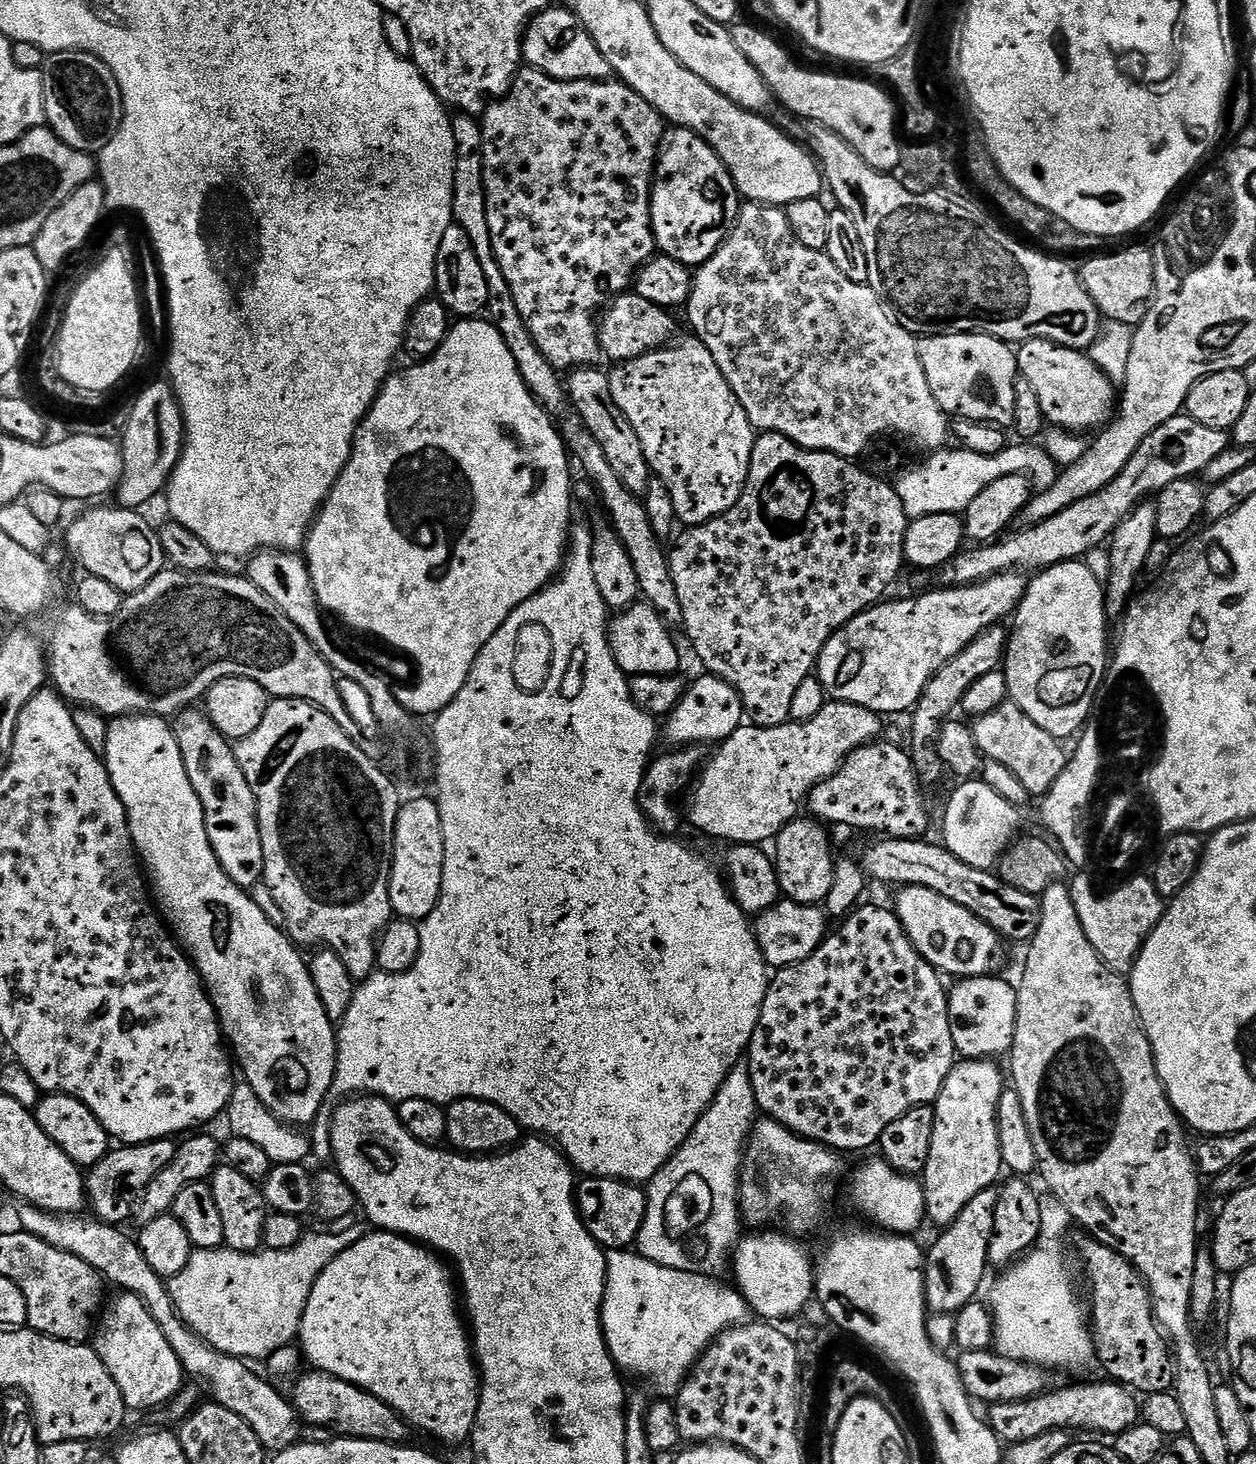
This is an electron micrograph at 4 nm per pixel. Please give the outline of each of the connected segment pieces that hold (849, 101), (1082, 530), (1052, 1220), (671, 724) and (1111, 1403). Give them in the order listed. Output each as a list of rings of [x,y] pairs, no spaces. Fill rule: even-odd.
[[[733,23],[730,28],[734,46],[738,46],[738,50],[750,58],[779,103],[781,100],[804,122],[821,124],[841,136],[871,168],[888,174],[896,170],[892,168],[901,167],[902,143],[896,137],[898,108],[893,97],[879,83],[876,85],[868,80],[855,80],[852,76],[831,76],[828,72],[811,72],[808,68],[799,68],[792,61],[791,54],[774,37],[767,36],[762,29],[752,24],[740,23]]]
[[[1187,414],[1170,418],[1170,422],[1162,422],[1162,426],[1158,426],[1158,430],[1154,430],[1154,434],[1150,434],[1138,450],[1134,450],[1134,458],[1126,462],[1122,474],[1118,474],[1110,486],[1098,490],[1098,494],[1090,494],[1090,498],[1082,498],[1066,506],[1066,510],[1054,514],[1054,518],[1046,518],[1046,522],[1033,528],[1021,527],[1020,532],[1009,531],[1003,538],[961,550],[939,569],[939,583],[944,586],[976,584],[1000,572],[1024,568],[1043,570],[1067,560],[1080,560],[1092,549],[1101,547],[1111,537],[1112,531],[1136,509],[1137,504],[1160,493],[1170,486],[1170,482],[1199,477],[1210,462],[1229,446],[1228,432],[1202,426],[1202,422],[1194,422],[1194,418]]]
[[[1051,1194],[1040,1196],[1040,1237],[1036,1243],[1014,1264],[1009,1264],[999,1273],[992,1293],[986,1297],[992,1314],[994,1348],[1000,1355],[1011,1360],[1021,1360],[1023,1364],[1034,1364],[1045,1370],[1052,1368],[1076,1368],[1081,1364],[1088,1368],[1097,1363],[1096,1347],[1092,1341],[1090,1320],[1086,1308],[1076,1297],[1076,1284],[1064,1257],[1064,1235],[1074,1228],[1072,1215],[1062,1206],[1062,1202]]]
[[[700,674],[693,684],[689,683],[684,689],[684,697],[676,703],[673,712],[668,713],[666,723],[663,725],[662,736],[669,740],[672,746],[705,746],[704,744],[719,745],[730,734],[737,732],[745,723],[746,717],[744,707],[742,706],[742,698],[738,694],[738,690],[734,690],[734,686],[730,686],[730,682],[726,682],[722,678],[711,674]]]
[[[1108,1378],[1103,1379],[1096,1380],[1093,1384],[1072,1384],[1069,1388],[1053,1387],[1028,1400],[993,1404],[987,1409],[987,1422],[1004,1446],[1030,1442],[1030,1438],[1038,1438],[1043,1432],[1055,1428],[1072,1430],[1075,1429],[1075,1424],[1084,1432],[1105,1432],[1108,1438],[1114,1438],[1122,1430],[1137,1423],[1138,1400],[1135,1400],[1137,1397],[1125,1385]]]

